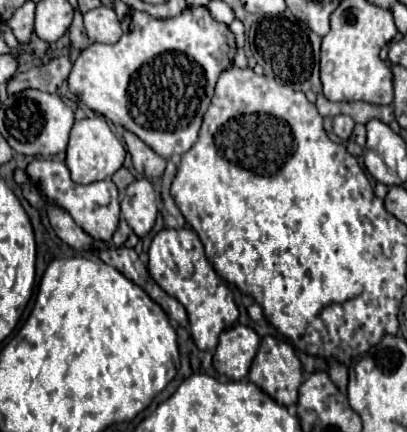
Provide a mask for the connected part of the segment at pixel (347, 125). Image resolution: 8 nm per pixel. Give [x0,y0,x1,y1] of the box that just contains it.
[334,115,354,141]

